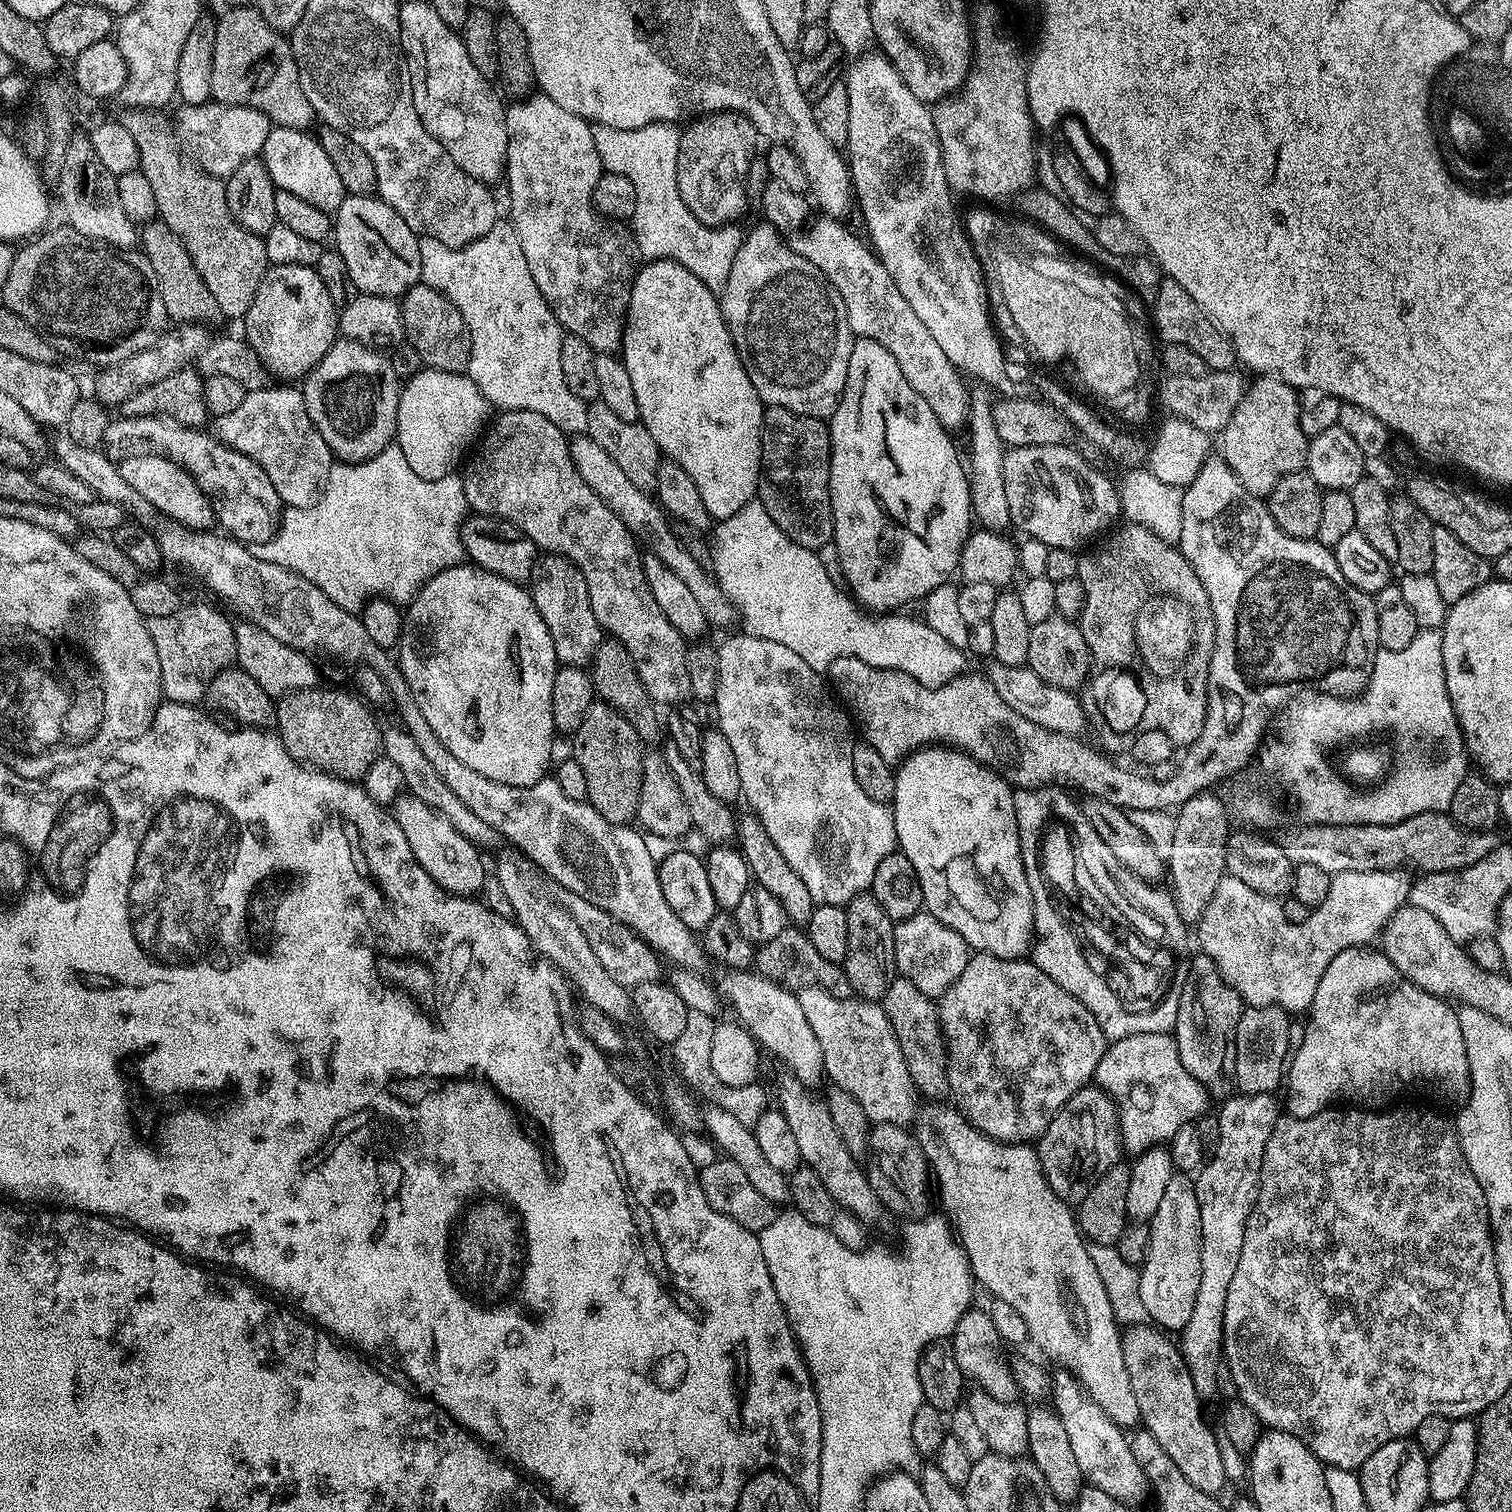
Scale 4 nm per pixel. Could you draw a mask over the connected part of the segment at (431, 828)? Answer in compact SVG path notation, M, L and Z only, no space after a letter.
M411 794L401 795L394 805L394 815L398 826L402 826L402 834L406 834L406 842L410 842L410 850L414 850L414 858L430 878L445 892L454 896L475 897L483 889L486 869L481 849L475 848L442 814L438 814L426 802L414 798Z

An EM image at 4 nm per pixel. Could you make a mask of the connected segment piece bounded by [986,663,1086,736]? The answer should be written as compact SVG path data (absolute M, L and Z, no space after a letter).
M993 663L991 667L992 669L987 669L986 672L988 681L994 686L994 690L998 690L1002 702L1006 702L1010 710L1018 710L1022 718L1030 718L1030 722L1038 726L1046 726L1046 730L1054 730L1058 734L1080 736L1083 733L1086 711L1081 697L1075 691L1048 685L1027 666L1006 666Z

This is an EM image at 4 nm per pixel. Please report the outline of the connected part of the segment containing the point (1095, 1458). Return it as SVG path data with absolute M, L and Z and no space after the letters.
M1063 1370L1051 1373L1050 1404L1062 1418L1062 1426L1066 1426L1070 1446L1074 1449L1078 1461L1078 1470L1082 1470L1085 1481L1091 1487L1102 1490L1102 1494L1110 1494L1110 1498L1118 1502L1139 1505L1139 1500L1150 1492L1148 1474L1133 1454L1125 1429L1118 1427L1104 1413L1102 1406L1095 1404L1084 1393L1084 1388L1077 1383L1076 1379Z

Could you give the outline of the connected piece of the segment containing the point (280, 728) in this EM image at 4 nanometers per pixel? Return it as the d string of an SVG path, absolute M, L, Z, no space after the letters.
M317 686L288 692L276 700L275 731L286 750L301 764L337 776L363 781L366 770L382 756L382 725L359 695L340 688Z

